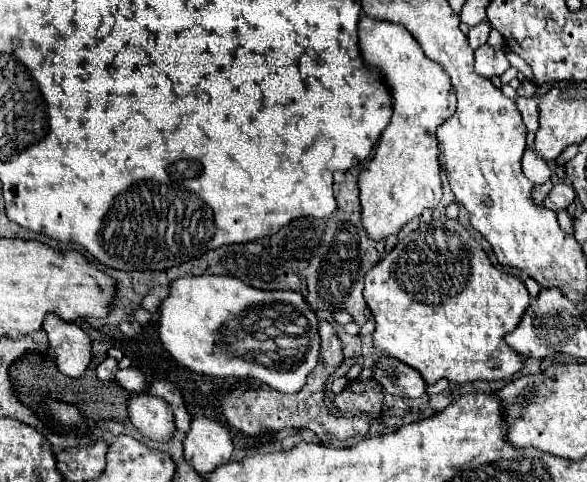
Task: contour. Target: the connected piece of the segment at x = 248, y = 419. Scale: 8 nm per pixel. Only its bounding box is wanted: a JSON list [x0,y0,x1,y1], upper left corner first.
[221,322,343,440]

